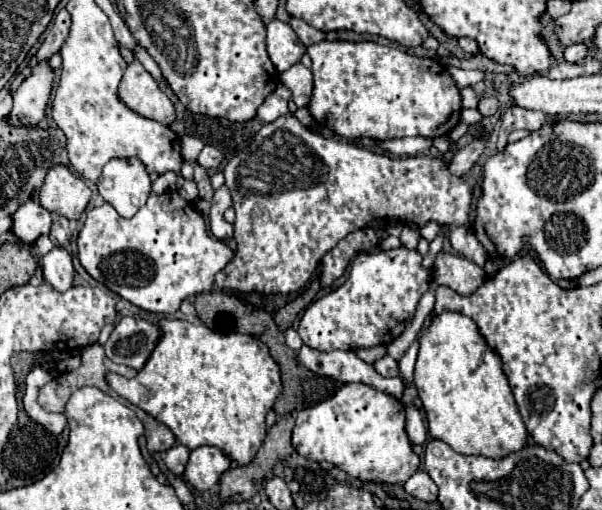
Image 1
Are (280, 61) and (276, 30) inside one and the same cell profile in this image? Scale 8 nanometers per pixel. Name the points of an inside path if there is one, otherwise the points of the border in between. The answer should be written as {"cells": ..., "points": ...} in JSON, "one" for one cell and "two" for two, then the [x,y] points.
{"cells":"one","points":[[284,47]]}

